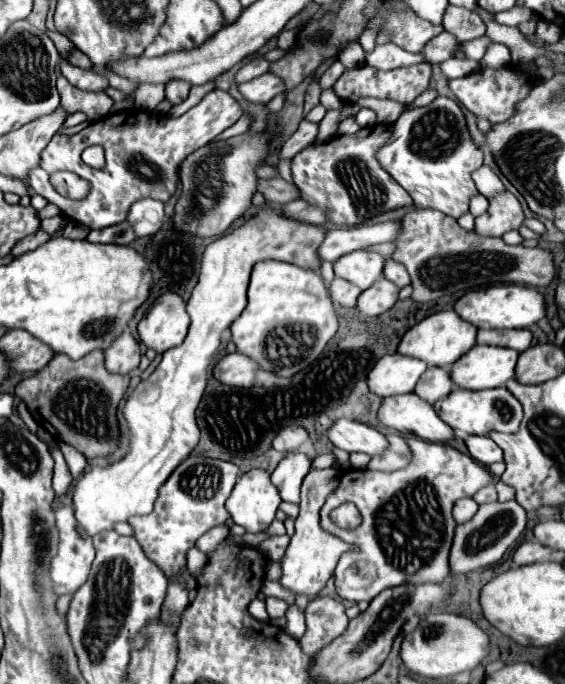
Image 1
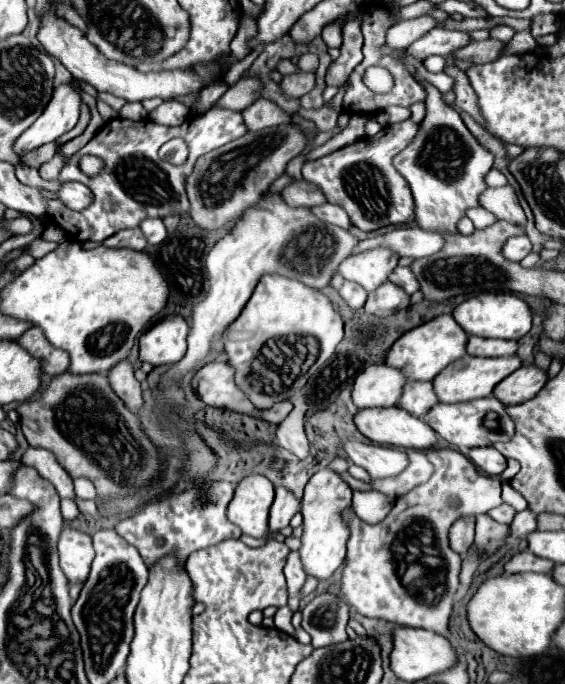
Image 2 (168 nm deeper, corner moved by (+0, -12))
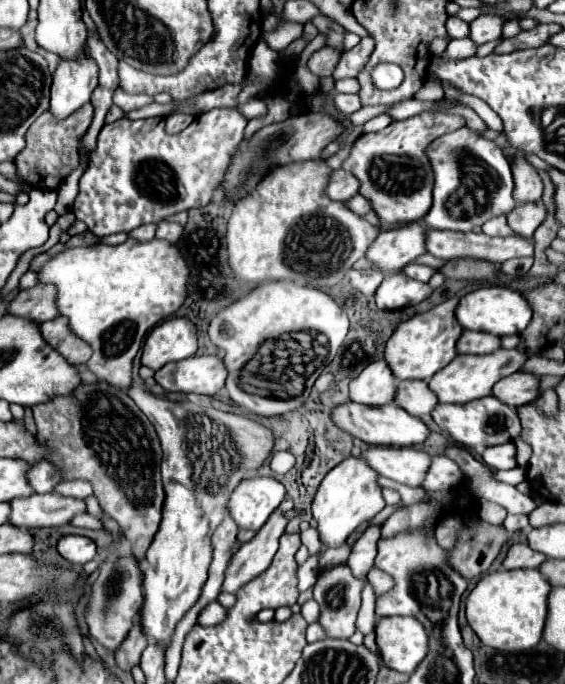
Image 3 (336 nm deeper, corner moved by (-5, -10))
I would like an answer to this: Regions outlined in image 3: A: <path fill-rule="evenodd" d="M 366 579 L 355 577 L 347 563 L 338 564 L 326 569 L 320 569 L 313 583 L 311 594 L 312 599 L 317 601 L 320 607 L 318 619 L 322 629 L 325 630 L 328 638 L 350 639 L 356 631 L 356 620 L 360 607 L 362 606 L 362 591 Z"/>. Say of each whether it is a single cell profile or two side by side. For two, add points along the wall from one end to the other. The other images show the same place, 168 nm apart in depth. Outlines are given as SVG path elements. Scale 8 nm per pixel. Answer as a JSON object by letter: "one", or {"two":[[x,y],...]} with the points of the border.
{"A":"one"}

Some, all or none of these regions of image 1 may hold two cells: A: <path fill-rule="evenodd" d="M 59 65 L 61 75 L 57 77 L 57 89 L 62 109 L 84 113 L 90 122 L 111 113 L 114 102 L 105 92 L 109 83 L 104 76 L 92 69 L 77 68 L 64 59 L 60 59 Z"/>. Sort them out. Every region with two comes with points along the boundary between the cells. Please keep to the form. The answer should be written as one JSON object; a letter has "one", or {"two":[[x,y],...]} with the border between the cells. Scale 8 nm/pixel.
{"A":{"two":[[60,75],[63,75],[72,84],[84,90],[104,91]]}}

